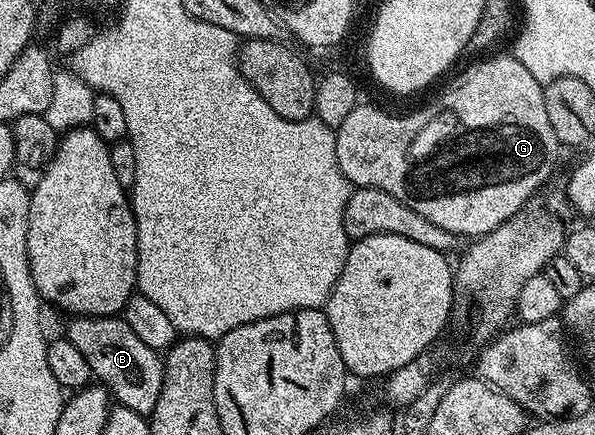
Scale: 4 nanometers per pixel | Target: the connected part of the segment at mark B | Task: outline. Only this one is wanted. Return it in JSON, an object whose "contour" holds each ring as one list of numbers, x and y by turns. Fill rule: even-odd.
{"contour":[[82,315,69,320,67,339,90,361,93,376,107,387,109,396,121,407,151,416,154,405,158,405,158,393,162,393,164,360,161,352,142,342,122,317]]}

